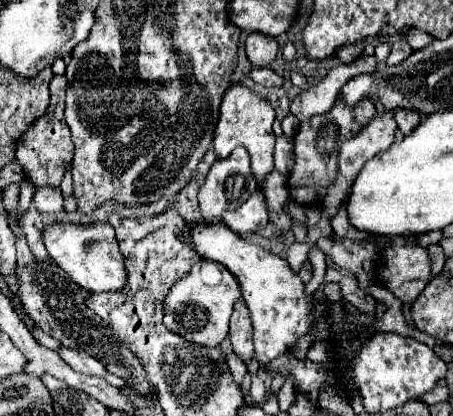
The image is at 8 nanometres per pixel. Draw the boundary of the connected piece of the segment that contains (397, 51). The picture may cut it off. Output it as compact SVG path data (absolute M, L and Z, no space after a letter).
M397 40L397 42L393 42L391 54L389 54L389 58L387 58L387 66L397 66L397 64L401 64L411 52L413 52L413 48L409 46L407 40Z

